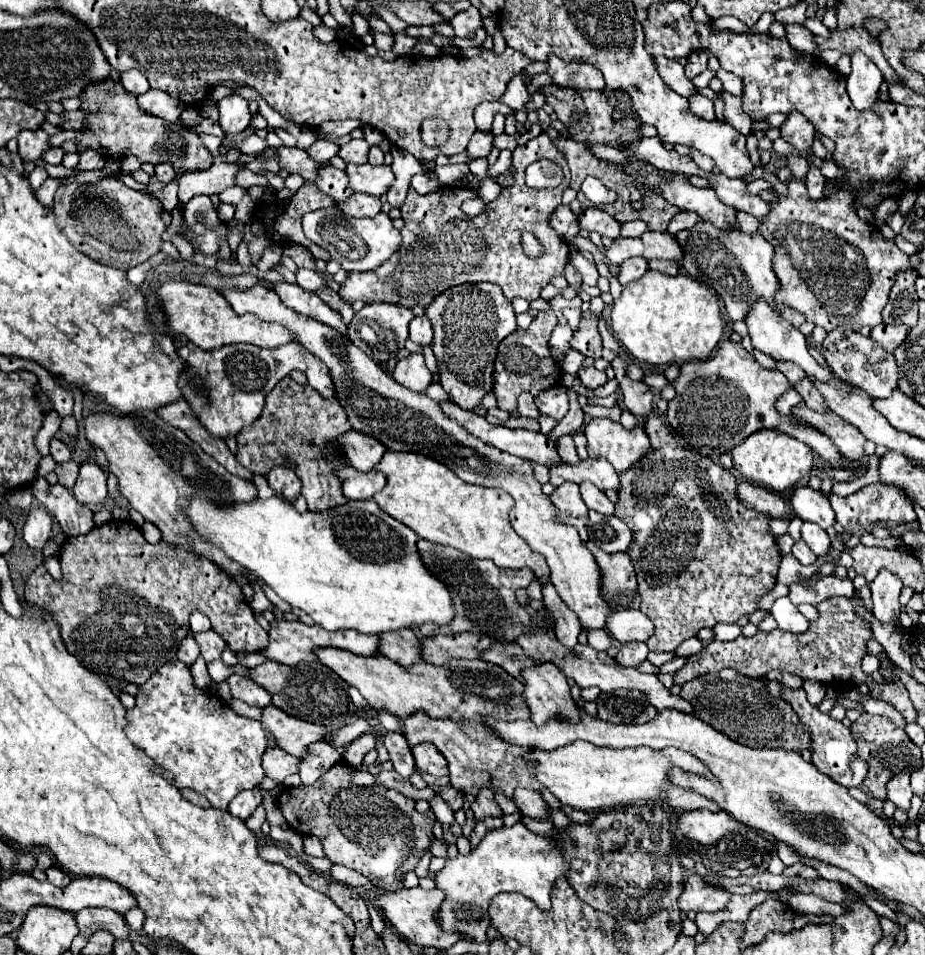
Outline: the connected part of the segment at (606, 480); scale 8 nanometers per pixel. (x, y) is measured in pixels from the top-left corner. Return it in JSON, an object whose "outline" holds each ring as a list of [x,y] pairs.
{"outline":[[[584,459],[578,465],[558,465],[550,469],[550,475],[552,475],[550,483],[554,487],[566,481],[572,481],[572,483],[592,481],[602,491],[608,491],[608,489],[618,491],[620,487],[618,471],[606,459]]]}

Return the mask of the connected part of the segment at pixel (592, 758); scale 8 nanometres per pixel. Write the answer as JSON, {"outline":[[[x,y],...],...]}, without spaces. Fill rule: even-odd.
{"outline":[[[574,741],[570,745],[552,749],[552,751],[530,751],[526,759],[536,761],[536,777],[540,783],[552,791],[560,803],[570,805],[574,809],[582,811],[608,811],[616,807],[626,805],[638,805],[638,803],[650,803],[650,805],[662,805],[668,797],[670,767],[678,767],[682,771],[690,771],[694,775],[706,775],[710,779],[710,771],[702,767],[700,759],[694,759],[694,755],[678,749],[670,751],[654,751],[650,747],[630,747],[630,749],[606,749],[596,747],[586,741]]]}

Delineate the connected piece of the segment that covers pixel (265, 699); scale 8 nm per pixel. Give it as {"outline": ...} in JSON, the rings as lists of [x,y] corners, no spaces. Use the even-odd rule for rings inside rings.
{"outline":[[[230,675],[226,679],[230,693],[234,699],[240,699],[248,705],[256,705],[256,707],[266,707],[272,701],[272,695],[258,683],[254,683],[250,677],[242,677],[242,675]]]}

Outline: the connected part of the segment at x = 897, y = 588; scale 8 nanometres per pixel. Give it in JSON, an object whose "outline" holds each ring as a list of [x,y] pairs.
{"outline":[[[882,569],[878,573],[878,577],[870,583],[870,589],[872,589],[872,601],[874,601],[874,617],[882,623],[894,623],[898,617],[900,617],[900,591],[902,591],[902,581]]]}

